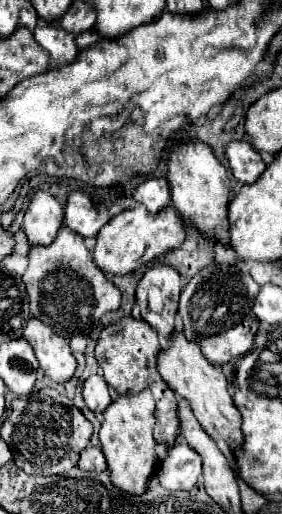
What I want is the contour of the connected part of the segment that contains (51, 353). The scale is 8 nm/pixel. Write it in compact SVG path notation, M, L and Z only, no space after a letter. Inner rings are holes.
M31 318L23 328L23 338L31 344L39 368L45 376L49 376L55 382L67 382L73 378L77 360L71 354L69 342L63 340L59 334L55 334L49 326L39 322L37 318Z

